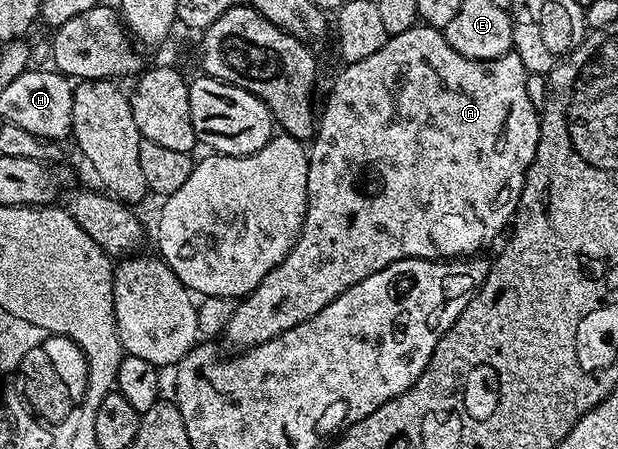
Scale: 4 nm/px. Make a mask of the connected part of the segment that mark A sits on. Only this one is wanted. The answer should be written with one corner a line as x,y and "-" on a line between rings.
417,23
410,27
410,31
391,34
388,42
378,47
374,55
349,61
343,68
328,93
328,102
324,105
324,113
322,109
319,114
316,135
308,149
308,206
302,231
286,259
282,259
282,263
278,263
274,271
265,275
258,287
254,287
254,291
237,304
240,306
228,317
228,341
237,345
237,350
243,351
254,345
261,345
290,331
290,327
298,327
298,323
318,315
322,307
354,287
354,283
362,283
362,279
382,271
395,261
404,261
408,257
455,259
479,254
503,229
505,232
509,228
510,222
516,216
516,204
520,202
524,180
540,138
540,113
531,105
526,91
529,71
517,53
513,51
489,61
466,59
458,55
454,47
450,47
441,30

